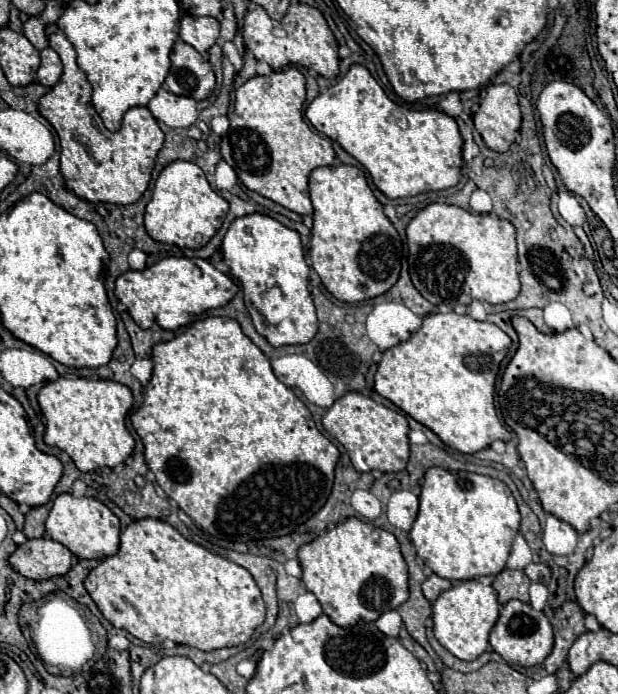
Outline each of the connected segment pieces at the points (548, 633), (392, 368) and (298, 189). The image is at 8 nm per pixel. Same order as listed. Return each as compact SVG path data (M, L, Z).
M511 599L507 605L503 605L499 619L489 635L491 647L509 663L509 665L521 665L521 667L533 667L537 663L543 663L545 657L553 649L553 629L549 619L543 611L535 611L529 603Z
M455 311L427 315L407 341L383 351L375 391L431 429L451 449L477 453L497 439L511 439L511 431L501 425L493 405L495 377L509 345L509 335L495 323L475 321Z
M295 67L275 71L269 77L255 75L245 81L235 95L235 111L229 115L229 129L221 137L221 155L233 167L243 185L283 207L295 211L299 215L313 215L313 205L307 191L309 173L315 167L331 165L335 161L335 153L331 141L317 135L303 119L303 103L305 103L305 77Z

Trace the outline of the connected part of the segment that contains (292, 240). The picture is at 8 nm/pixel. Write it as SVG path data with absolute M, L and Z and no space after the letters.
M261 213L245 215L229 225L221 253L231 277L241 283L245 306L256 331L273 347L309 343L315 337L319 323L307 289L309 267L297 231Z

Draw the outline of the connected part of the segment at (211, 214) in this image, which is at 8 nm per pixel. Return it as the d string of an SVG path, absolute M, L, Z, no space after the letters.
M173 161L157 177L153 197L145 207L145 229L149 237L159 243L199 249L207 245L209 239L217 233L227 215L227 209L227 201L211 189L205 173L195 163Z

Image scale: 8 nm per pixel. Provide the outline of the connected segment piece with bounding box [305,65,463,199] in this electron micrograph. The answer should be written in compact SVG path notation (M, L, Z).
M351 65L347 75L337 85L319 93L305 109L305 117L317 131L337 141L351 157L355 157L371 173L375 187L389 199L411 197L425 191L439 191L459 183L463 165L463 139L457 121L441 111L411 111L395 105L363 65Z

